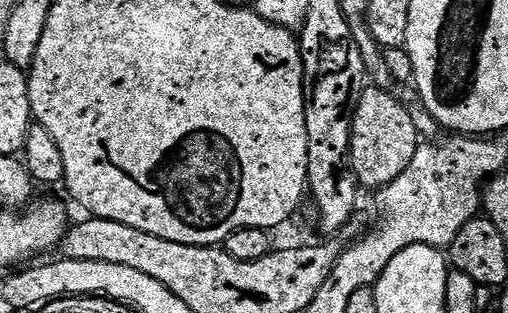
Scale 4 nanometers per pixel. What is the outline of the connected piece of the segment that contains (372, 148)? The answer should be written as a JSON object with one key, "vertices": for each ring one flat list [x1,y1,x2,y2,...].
{"vertices":[[375,85,365,86,352,118,352,171,361,188,379,189,394,181,394,177,414,161,416,148,422,142,412,120,412,111,404,108,392,93]]}

